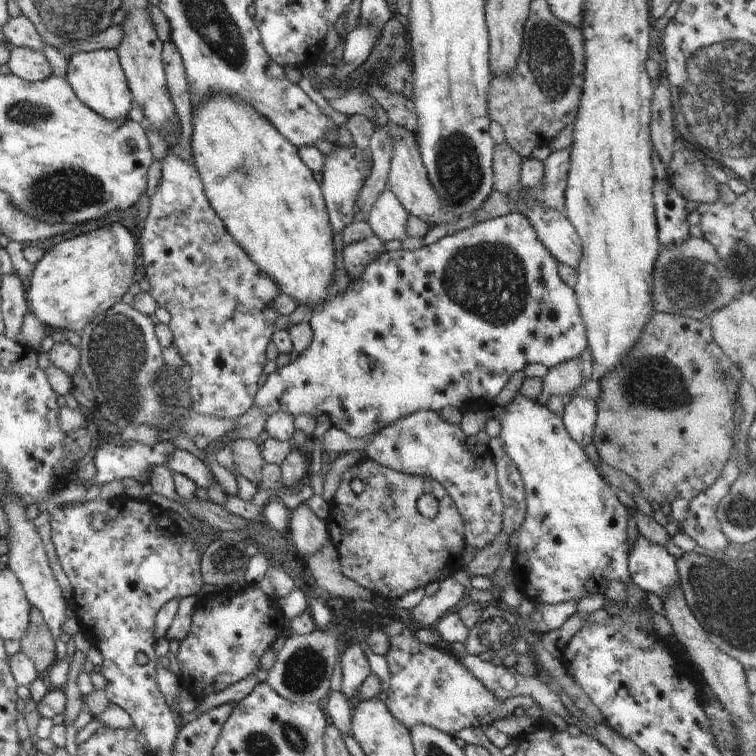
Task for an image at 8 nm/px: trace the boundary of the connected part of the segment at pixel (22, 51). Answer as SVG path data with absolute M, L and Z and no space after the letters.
M9 46L7 65L13 75L35 83L54 76L46 55L29 48Z

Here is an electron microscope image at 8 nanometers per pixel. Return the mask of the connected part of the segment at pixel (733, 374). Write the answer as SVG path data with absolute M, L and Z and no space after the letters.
M654 311L635 340L634 346L626 352L625 357L605 375L602 375L599 384L599 397L594 401L597 404L597 421L593 432L593 444L600 458L606 464L625 472L639 486L640 495L649 502L657 502L663 509L667 509L670 502L678 498L690 500L697 494L704 492L718 480L725 462L731 457L733 449L733 416L734 398L738 396L739 382L742 380L741 370L726 356L726 353L716 344L710 324L694 320L682 315Z

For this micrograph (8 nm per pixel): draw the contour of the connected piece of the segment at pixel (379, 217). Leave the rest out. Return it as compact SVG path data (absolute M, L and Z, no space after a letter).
M388 187L379 194L368 213L367 222L373 234L384 243L388 240L402 241L406 238L406 222L409 214Z

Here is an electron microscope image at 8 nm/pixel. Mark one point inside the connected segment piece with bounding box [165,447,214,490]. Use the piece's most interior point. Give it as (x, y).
(182, 461)

